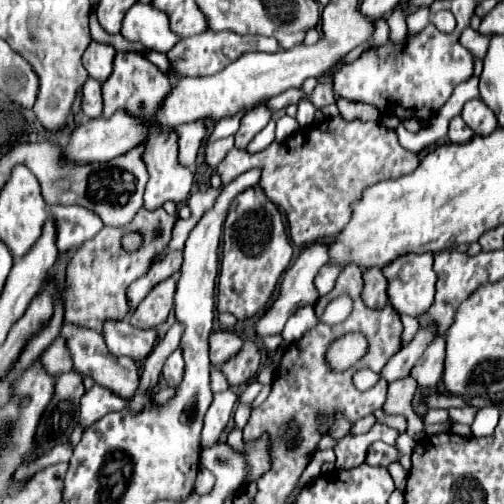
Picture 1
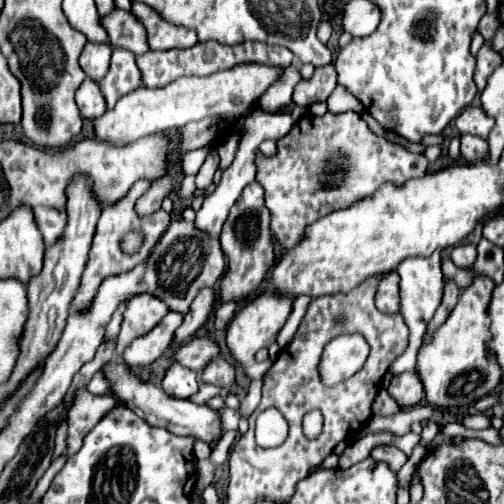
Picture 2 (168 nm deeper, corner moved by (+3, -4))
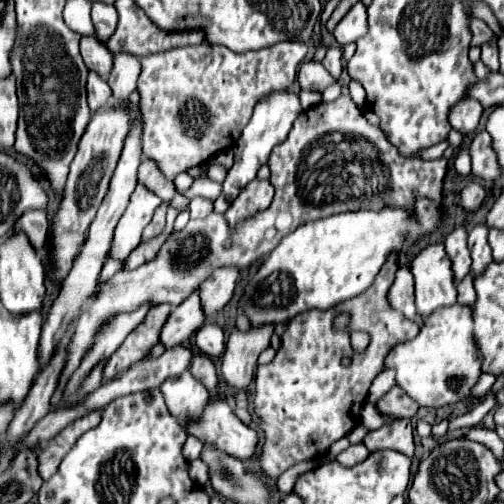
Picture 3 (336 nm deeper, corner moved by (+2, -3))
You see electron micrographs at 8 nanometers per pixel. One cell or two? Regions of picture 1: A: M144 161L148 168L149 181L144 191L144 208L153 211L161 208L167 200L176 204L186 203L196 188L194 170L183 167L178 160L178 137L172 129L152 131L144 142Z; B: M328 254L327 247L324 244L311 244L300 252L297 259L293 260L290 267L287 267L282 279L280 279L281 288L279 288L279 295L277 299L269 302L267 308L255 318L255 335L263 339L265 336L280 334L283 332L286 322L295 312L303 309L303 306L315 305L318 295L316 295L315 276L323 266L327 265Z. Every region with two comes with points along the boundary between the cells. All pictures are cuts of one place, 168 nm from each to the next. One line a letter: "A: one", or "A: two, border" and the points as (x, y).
A: one
B: one

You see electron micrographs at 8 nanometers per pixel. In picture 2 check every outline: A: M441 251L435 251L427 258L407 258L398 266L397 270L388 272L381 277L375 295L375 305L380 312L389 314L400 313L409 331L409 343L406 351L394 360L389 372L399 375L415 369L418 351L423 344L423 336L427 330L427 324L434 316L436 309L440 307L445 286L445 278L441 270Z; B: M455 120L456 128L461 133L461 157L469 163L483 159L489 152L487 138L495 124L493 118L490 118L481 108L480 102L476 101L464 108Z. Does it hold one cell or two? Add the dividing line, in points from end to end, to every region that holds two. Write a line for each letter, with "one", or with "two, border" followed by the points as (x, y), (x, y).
A: two, border (397, 270), (399, 275), (399, 312)
B: two, border (461, 134), (470, 133), (486, 139)

